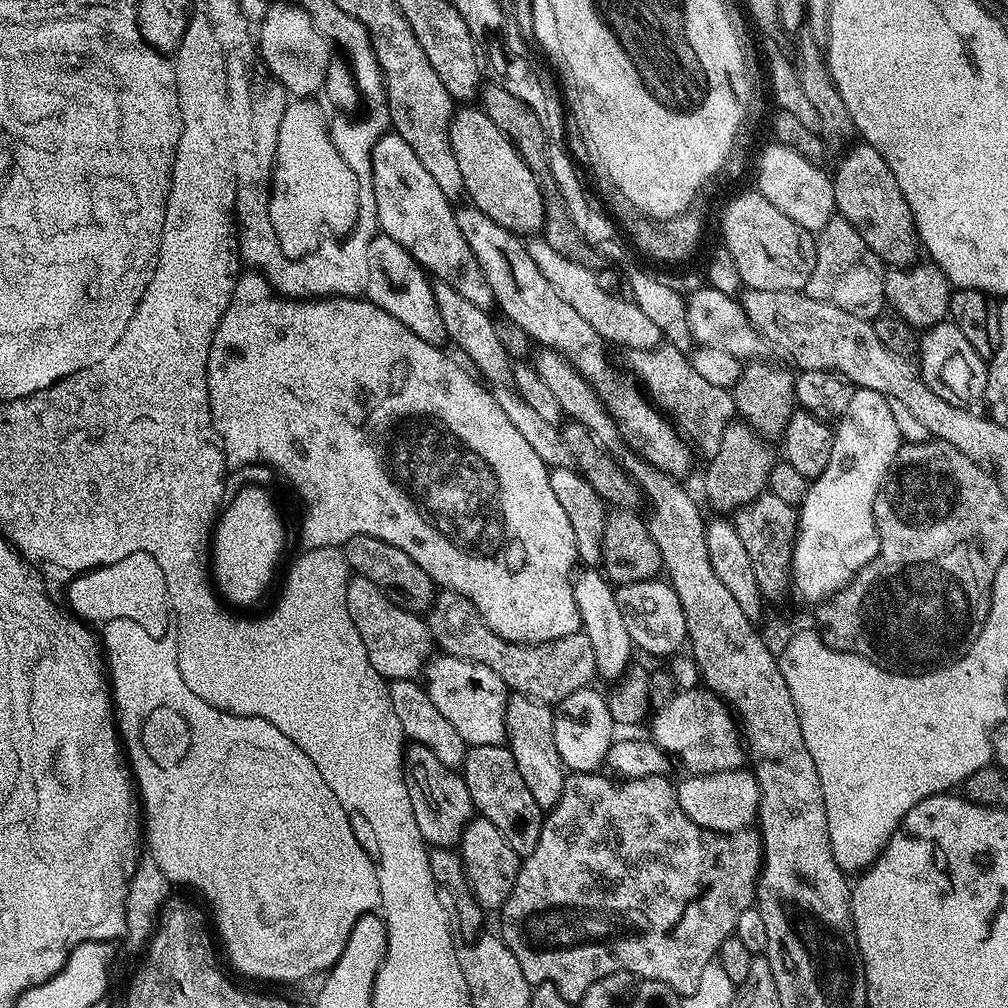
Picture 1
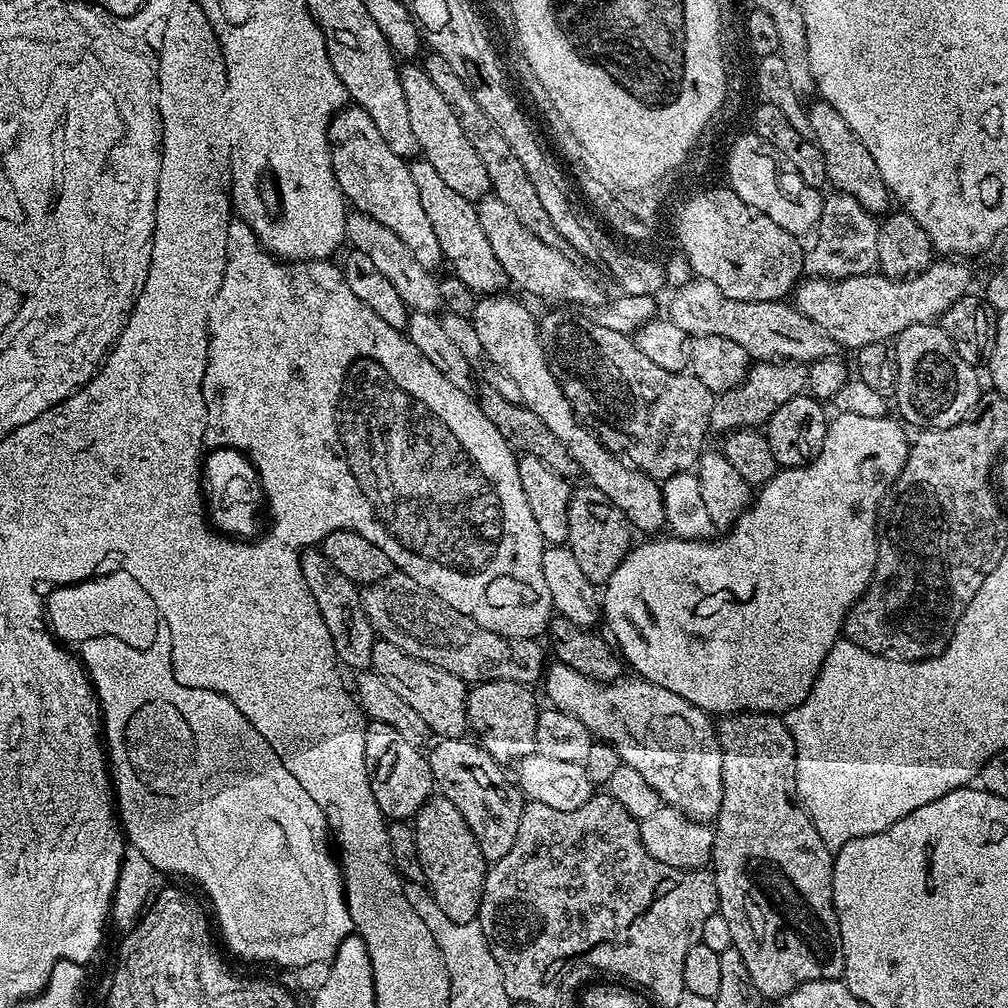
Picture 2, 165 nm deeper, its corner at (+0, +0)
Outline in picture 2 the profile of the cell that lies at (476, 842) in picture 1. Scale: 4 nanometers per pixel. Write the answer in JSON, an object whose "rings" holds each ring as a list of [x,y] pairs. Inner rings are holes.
{"rings":[[[436,794],[416,813],[414,831],[420,870],[438,906],[442,906],[450,922],[473,923],[480,915],[484,876],[488,873],[489,865],[466,818],[462,818],[454,802]]]}

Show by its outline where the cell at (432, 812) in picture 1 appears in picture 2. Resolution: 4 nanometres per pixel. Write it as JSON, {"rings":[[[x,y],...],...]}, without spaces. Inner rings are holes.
{"rings":[[[372,720],[368,724],[364,757],[368,776],[372,780],[374,800],[389,821],[404,822],[415,817],[427,800],[434,795],[432,771],[427,755],[413,742],[406,742],[403,734],[386,722]]]}

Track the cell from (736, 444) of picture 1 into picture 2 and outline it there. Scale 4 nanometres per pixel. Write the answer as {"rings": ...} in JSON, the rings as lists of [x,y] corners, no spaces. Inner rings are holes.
{"rings":[[[765,360],[751,365],[748,375],[738,386],[719,393],[712,401],[710,410],[710,428],[713,433],[727,434],[739,432],[742,428],[759,429],[767,425],[769,418],[782,406],[782,402],[790,402],[790,398],[801,395],[808,386],[808,365],[797,364],[795,360]]]}

